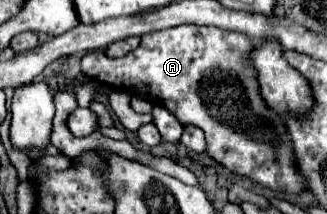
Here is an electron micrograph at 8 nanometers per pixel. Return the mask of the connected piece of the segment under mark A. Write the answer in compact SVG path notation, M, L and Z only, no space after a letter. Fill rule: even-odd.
M180 24L144 34L140 46L118 60L98 50L90 52L82 58L82 72L114 90L162 104L182 124L202 128L208 140L206 152L228 170L248 176L270 190L300 194L306 190L306 176L298 168L284 118L264 102L258 72L246 62L252 48L246 34Z

